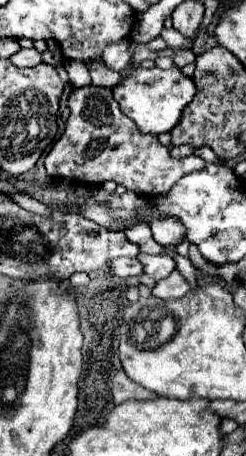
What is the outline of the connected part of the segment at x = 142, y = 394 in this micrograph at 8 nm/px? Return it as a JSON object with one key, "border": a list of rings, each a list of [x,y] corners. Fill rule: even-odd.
{"border":[[[118,371],[112,379],[112,395],[114,395],[114,403],[124,403],[130,399],[138,399],[138,401],[146,401],[146,399],[158,399],[156,393],[144,389],[142,385],[134,383],[128,379],[128,375],[124,371]]]}

